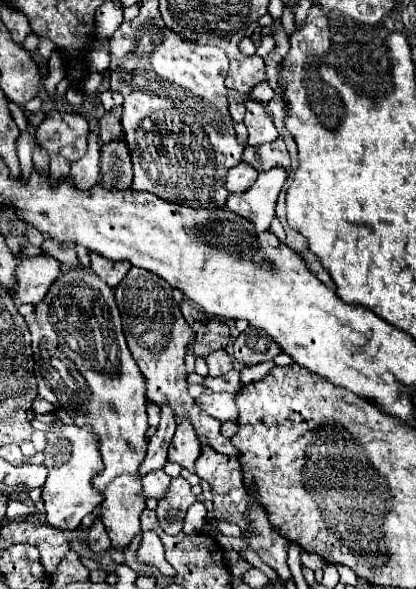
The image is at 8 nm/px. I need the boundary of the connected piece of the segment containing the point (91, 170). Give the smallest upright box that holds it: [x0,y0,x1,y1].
[69,132,100,188]

